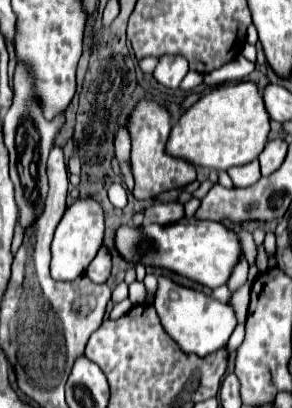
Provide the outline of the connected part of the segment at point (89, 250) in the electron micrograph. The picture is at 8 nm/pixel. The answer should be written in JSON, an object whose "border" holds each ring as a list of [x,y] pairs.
{"border":[[[79,198],[75,200],[63,214],[55,238],[51,244],[51,276],[55,280],[75,280],[79,274],[87,270],[91,260],[95,258],[97,250],[103,244],[103,234],[105,234],[105,216],[103,208],[95,198]]]}

